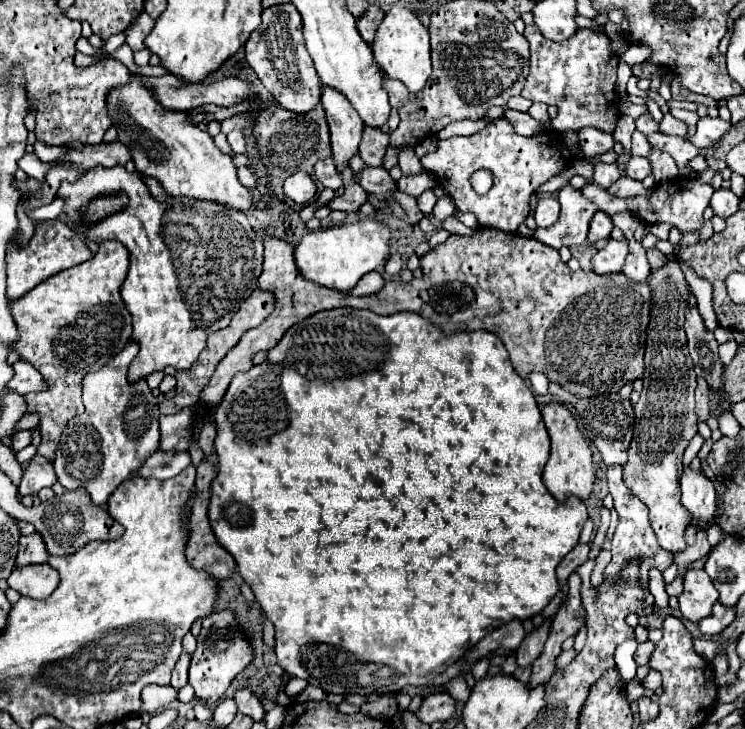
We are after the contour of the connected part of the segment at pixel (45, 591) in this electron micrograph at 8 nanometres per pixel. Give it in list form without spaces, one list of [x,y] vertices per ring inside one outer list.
[[[28,564],[14,568],[8,586],[30,598],[46,598],[58,586],[58,572],[48,564]]]

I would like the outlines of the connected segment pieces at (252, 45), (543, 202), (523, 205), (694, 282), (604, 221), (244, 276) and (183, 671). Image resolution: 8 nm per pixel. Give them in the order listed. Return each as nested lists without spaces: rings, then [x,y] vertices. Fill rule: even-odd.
[[[292,2],[264,8],[262,24],[258,30],[254,30],[254,34],[250,34],[244,48],[248,64],[280,106],[292,112],[308,112],[320,102],[320,80],[304,46],[300,12]]]
[[[550,194],[542,196],[536,204],[536,210],[534,210],[534,220],[540,228],[550,228],[554,226],[554,222],[558,220],[558,214],[560,214],[560,206],[558,206],[558,200]]]
[[[498,118],[488,124],[484,130],[472,136],[452,136],[448,140],[440,140],[438,150],[426,154],[420,162],[432,172],[440,184],[440,188],[454,198],[456,210],[470,212],[478,218],[482,226],[490,226],[504,232],[516,232],[516,228],[530,214],[530,196],[550,178],[566,168],[566,164],[574,158],[574,148],[560,146],[552,148],[544,142],[542,134],[536,136],[518,136],[506,118]],[[486,168],[494,176],[494,186],[488,194],[478,196],[470,186],[472,172]]]
[[[680,264],[684,274],[686,274],[686,280],[688,284],[692,286],[694,294],[696,294],[696,300],[698,300],[698,310],[700,310],[700,316],[704,318],[704,324],[708,330],[714,330],[718,326],[718,320],[716,320],[716,314],[714,314],[714,308],[712,308],[712,286],[698,278],[686,264]]]
[[[596,212],[596,214],[594,214],[594,218],[592,218],[592,222],[590,222],[588,240],[594,244],[594,242],[598,242],[600,238],[610,236],[612,228],[614,228],[614,224],[612,224],[610,216],[606,216],[606,214],[602,214],[602,212]]]
[[[94,166],[86,170],[86,174],[82,174],[76,182],[62,182],[56,196],[66,202],[64,212],[70,224],[78,228],[84,222],[84,210],[90,202],[120,192],[128,196],[128,204],[116,214],[108,214],[94,224],[86,224],[82,236],[88,242],[96,244],[104,240],[118,240],[130,252],[130,270],[120,294],[132,314],[132,338],[140,344],[140,352],[128,368],[130,382],[136,382],[138,378],[144,378],[154,370],[164,370],[166,366],[188,370],[204,350],[208,334],[230,324],[240,304],[258,288],[258,276],[262,270],[262,240],[258,238],[242,210],[210,200],[194,200],[184,196],[170,196],[166,202],[158,202],[150,194],[144,176],[138,170],[128,172],[124,166]]]
[[[184,652],[184,654],[180,656],[180,660],[176,662],[174,672],[172,672],[172,682],[170,682],[170,684],[172,684],[174,688],[182,688],[182,686],[188,684],[188,664],[190,664],[190,654]]]

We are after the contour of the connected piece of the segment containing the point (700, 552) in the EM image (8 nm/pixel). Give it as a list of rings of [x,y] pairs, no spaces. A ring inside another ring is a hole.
[[[690,526],[684,532],[684,540],[686,540],[686,548],[674,554],[674,564],[678,566],[680,576],[686,574],[690,564],[694,564],[696,560],[704,558],[710,552],[710,544],[706,540],[704,530],[694,530],[694,526]]]

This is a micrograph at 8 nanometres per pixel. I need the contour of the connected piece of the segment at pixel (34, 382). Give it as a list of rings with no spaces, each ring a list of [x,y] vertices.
[[[18,360],[14,364],[14,378],[6,384],[6,388],[10,392],[16,392],[16,394],[28,394],[28,392],[42,392],[46,390],[46,384],[44,384],[44,378],[38,370],[32,370],[32,366],[24,360]]]

